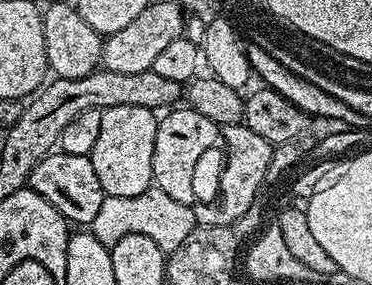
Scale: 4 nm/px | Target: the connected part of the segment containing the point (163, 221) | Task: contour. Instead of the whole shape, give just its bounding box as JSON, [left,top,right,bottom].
[88,185,196,253]

